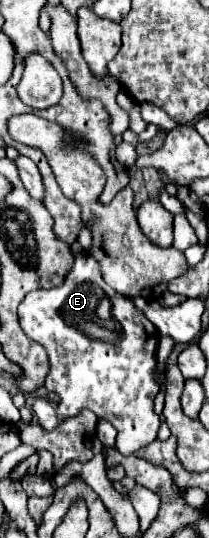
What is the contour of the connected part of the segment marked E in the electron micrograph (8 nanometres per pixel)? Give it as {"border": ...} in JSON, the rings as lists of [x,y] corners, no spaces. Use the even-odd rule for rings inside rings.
{"border":[[[78,255],[70,275],[66,275],[62,287],[38,289],[24,297],[18,307],[18,317],[24,333],[44,345],[50,359],[50,373],[46,375],[44,387],[60,395],[60,405],[54,411],[34,411],[38,423],[44,429],[58,427],[66,417],[74,417],[80,409],[90,409],[98,419],[108,419],[116,431],[116,449],[122,455],[132,455],[156,439],[160,427],[160,417],[154,413],[154,397],[158,395],[158,385],[154,381],[156,367],[156,347],[158,331],[156,327],[138,311],[130,297],[118,295],[108,283],[104,283],[98,263],[90,255]]]}

